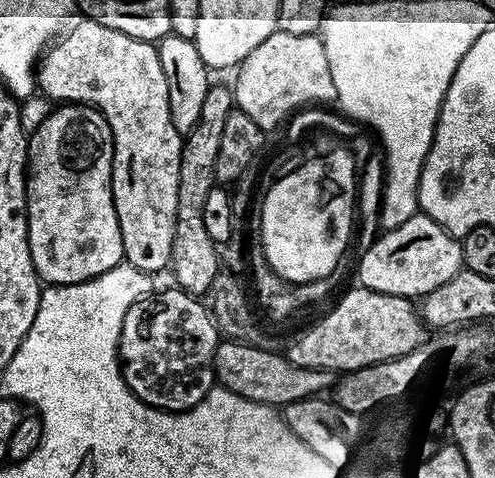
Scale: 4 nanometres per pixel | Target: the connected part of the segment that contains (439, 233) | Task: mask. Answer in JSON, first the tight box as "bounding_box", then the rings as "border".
{"bounding_box":[357,211,464,299],"border":[[[420,211],[407,223],[399,223],[399,227],[384,230],[380,235],[357,265],[357,277],[361,280],[358,282],[376,293],[420,299],[435,291],[435,287],[443,287],[447,279],[455,279],[464,266],[461,241]]]}

